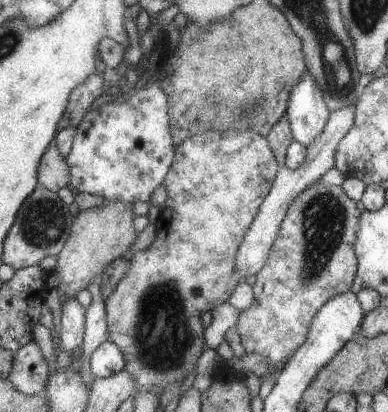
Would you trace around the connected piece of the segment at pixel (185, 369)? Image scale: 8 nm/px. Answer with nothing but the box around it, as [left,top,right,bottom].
[104,129,278,396]

